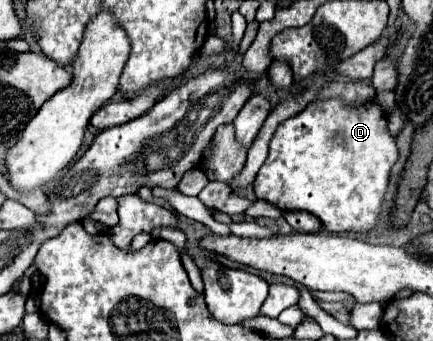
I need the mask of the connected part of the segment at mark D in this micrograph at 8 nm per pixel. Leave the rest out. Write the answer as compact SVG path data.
M333 98L333 100L325 100L325 102L313 102L309 104L303 112L287 118L285 122L281 122L269 142L269 156L265 160L265 164L261 166L261 170L257 172L257 178L255 178L255 196L261 198L261 200L267 200L271 204L275 204L279 210L283 212L293 212L293 210L303 210L303 212L309 212L313 216L317 216L323 224L323 228L331 234L341 234L341 232L371 232L377 222L379 222L379 216L381 216L381 206L383 206L383 198L385 198L385 192L387 192L387 184L389 184L389 176L391 176L391 168L393 164L397 162L399 158L399 152L397 152L397 146L395 146L395 140L393 136L389 134L387 130L387 114L371 100L367 102L365 106L361 108L347 108L339 98Z

